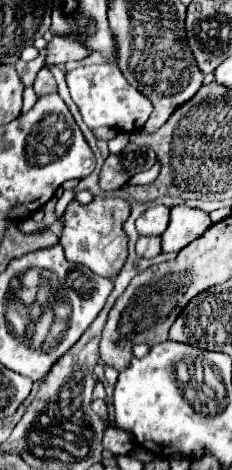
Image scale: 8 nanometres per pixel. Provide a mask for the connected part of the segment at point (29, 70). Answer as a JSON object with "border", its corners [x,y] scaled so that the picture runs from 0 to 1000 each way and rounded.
{"border":[[[172,106],[164,123],[147,123],[138,132],[112,132],[112,140],[69,140],[69,153],[78,153],[86,170],[103,174],[103,183],[147,179],[147,166],[181,140],[190,140],[190,106]]]}

